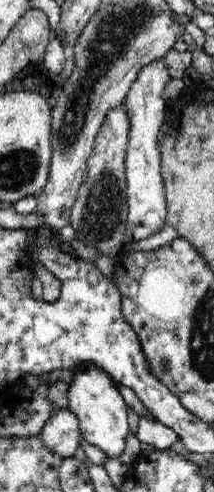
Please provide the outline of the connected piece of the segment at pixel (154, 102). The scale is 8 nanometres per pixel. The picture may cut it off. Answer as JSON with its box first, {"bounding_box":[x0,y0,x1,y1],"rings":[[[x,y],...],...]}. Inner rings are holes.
{"bounding_box":[124,60,170,244],"rings":[[[165,60],[143,67],[139,77],[127,92],[124,101],[128,117],[129,141],[126,149],[126,184],[128,195],[128,216],[126,238],[129,244],[147,239],[164,228],[166,223],[166,189],[162,176],[160,149],[157,133],[163,123],[166,100],[163,89],[170,80]]]}

